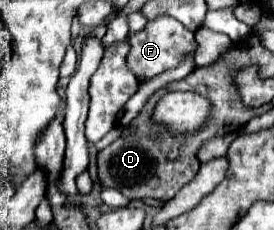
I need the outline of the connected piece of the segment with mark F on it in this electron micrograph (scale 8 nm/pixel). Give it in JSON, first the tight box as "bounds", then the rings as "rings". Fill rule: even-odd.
{"bounds":[126,16,196,82],"rings":[[[166,16],[158,18],[158,20],[152,20],[152,22],[146,24],[144,30],[140,30],[136,34],[130,34],[128,44],[130,44],[130,52],[126,56],[126,66],[130,68],[132,74],[136,74],[140,82],[150,80],[152,76],[160,74],[162,70],[166,70],[170,66],[176,66],[186,52],[196,50],[194,32],[186,30],[178,20],[166,18]]]}

